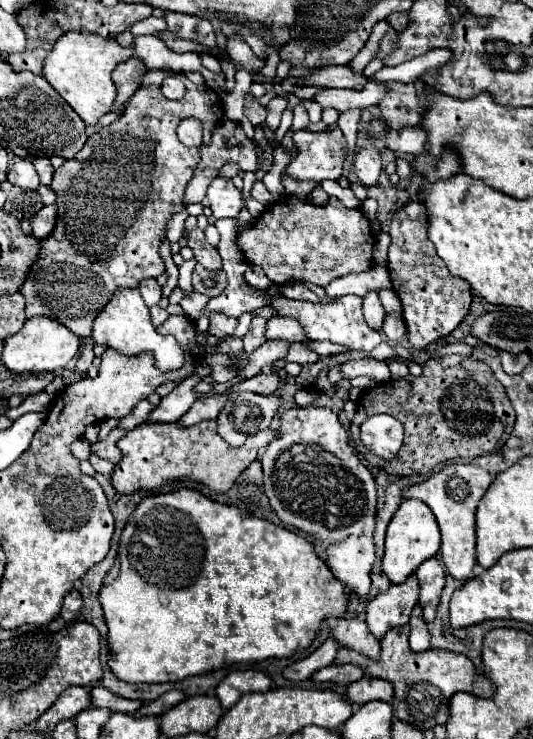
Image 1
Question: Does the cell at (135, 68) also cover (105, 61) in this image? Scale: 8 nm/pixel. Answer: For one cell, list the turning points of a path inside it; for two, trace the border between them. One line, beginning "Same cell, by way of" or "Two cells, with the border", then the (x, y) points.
Two cells, with the border (111, 110), (117, 96), (116, 85), (112, 82), (112, 72), (115, 70), (115, 67), (118, 67), (119, 63), (135, 55)

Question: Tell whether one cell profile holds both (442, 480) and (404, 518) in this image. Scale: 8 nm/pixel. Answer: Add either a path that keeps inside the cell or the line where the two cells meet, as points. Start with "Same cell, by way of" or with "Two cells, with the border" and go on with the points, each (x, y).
Two cells, with the border (403, 499), (418, 499), (430, 507), (430, 510), (432, 510), (434, 516), (436, 517), (436, 522), (438, 523), (441, 532), (441, 546), (439, 553)

